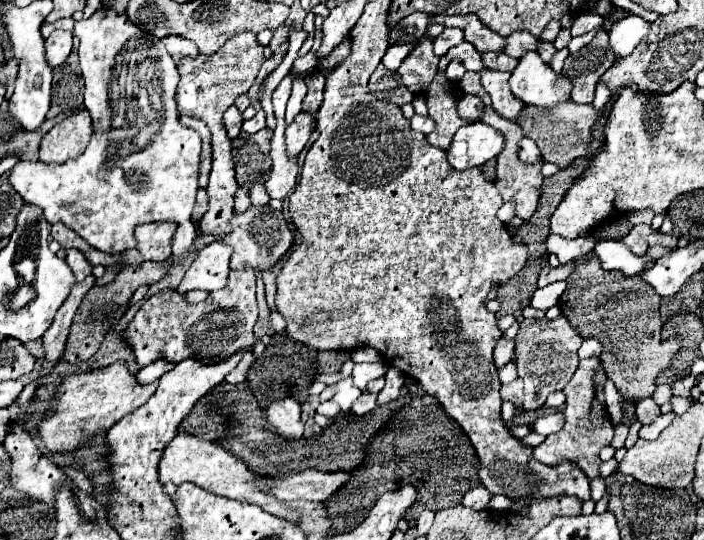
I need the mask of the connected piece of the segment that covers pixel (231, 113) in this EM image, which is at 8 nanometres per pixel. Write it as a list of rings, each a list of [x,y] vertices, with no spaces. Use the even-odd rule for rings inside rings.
[[[229,106],[227,112],[223,114],[223,122],[225,122],[225,128],[227,128],[229,138],[237,138],[237,134],[241,132],[241,124],[243,124],[241,112],[235,106]]]

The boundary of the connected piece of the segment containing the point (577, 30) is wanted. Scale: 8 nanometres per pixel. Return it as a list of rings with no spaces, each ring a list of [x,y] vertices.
[[[579,14],[574,20],[570,28],[572,37],[581,36],[592,29],[602,26],[603,17],[592,16],[591,14]]]

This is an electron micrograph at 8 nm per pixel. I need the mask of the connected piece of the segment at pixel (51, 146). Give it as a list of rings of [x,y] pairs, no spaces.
[[[87,110],[67,116],[55,124],[41,140],[39,160],[47,164],[65,164],[67,160],[79,158],[91,140],[91,116]]]

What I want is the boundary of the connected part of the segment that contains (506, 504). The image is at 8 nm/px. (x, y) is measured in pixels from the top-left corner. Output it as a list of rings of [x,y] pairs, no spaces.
[[[497,494],[497,496],[491,496],[491,502],[489,502],[489,508],[491,510],[509,510],[513,506],[513,500],[503,496],[503,494]]]

